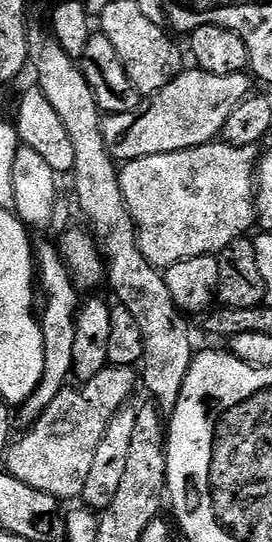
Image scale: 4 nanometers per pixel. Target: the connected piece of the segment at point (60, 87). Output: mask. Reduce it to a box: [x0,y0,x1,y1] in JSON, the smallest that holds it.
[27,25,194,408]

